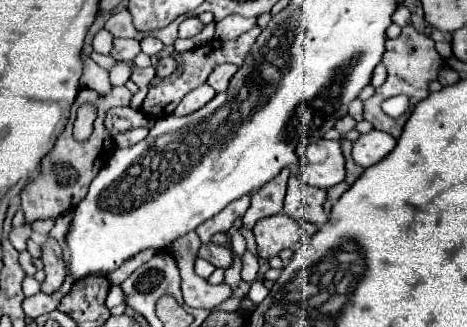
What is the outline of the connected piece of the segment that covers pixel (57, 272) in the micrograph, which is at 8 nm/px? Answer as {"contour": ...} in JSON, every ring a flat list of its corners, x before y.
{"contour":[[46,239,42,245,42,263,44,263,44,271,46,271,46,279,42,283,42,291,44,293,56,293,66,277,66,263,62,257,62,243,54,241,54,239]]}

